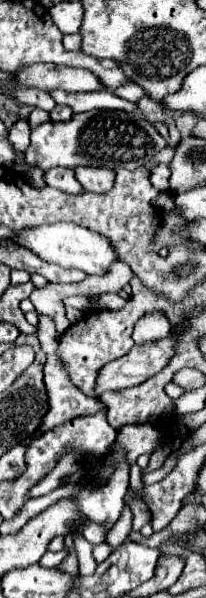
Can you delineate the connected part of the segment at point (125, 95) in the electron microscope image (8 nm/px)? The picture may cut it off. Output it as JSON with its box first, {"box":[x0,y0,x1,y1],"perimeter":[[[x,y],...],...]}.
{"box":[115,83,145,105],"perimeter":[[[127,83],[123,87],[117,87],[115,89],[115,95],[121,97],[121,99],[127,99],[127,101],[133,101],[135,105],[145,97],[145,91],[139,87],[139,85],[133,85],[133,83]]]}

